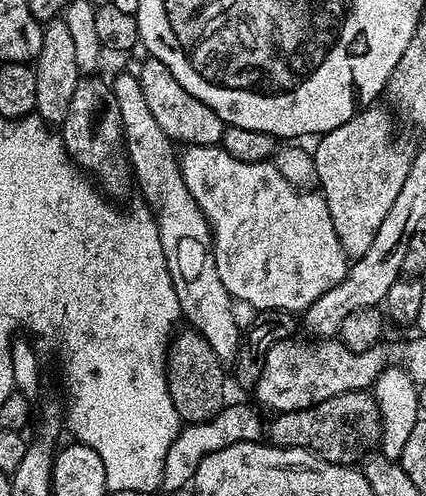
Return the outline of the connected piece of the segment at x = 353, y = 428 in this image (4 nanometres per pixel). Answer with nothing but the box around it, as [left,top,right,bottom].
[268,391,382,466]

